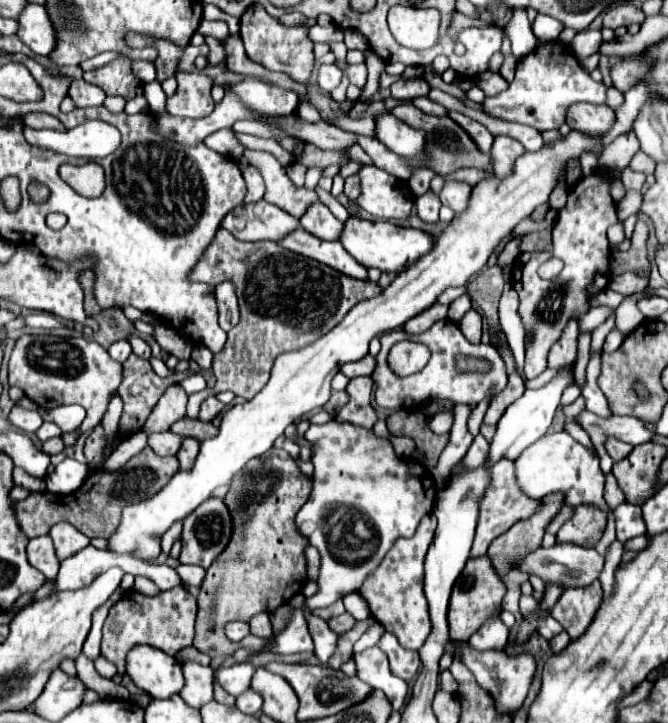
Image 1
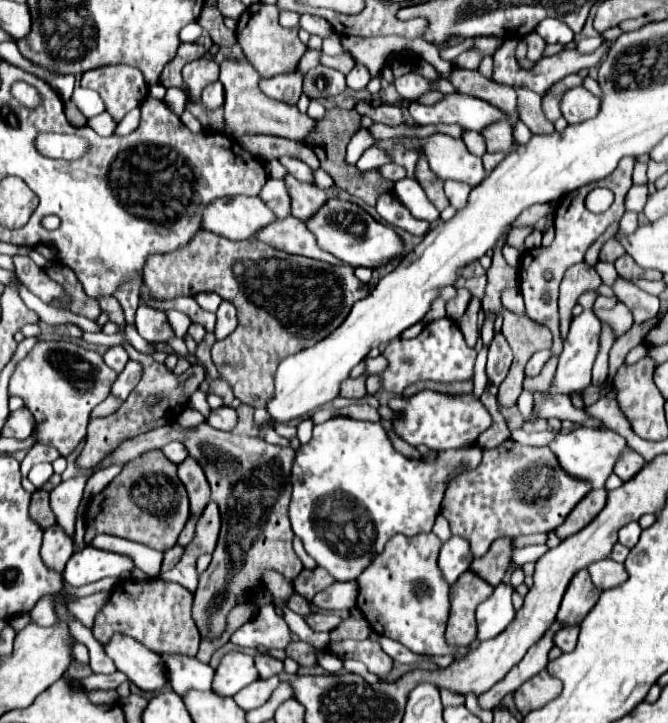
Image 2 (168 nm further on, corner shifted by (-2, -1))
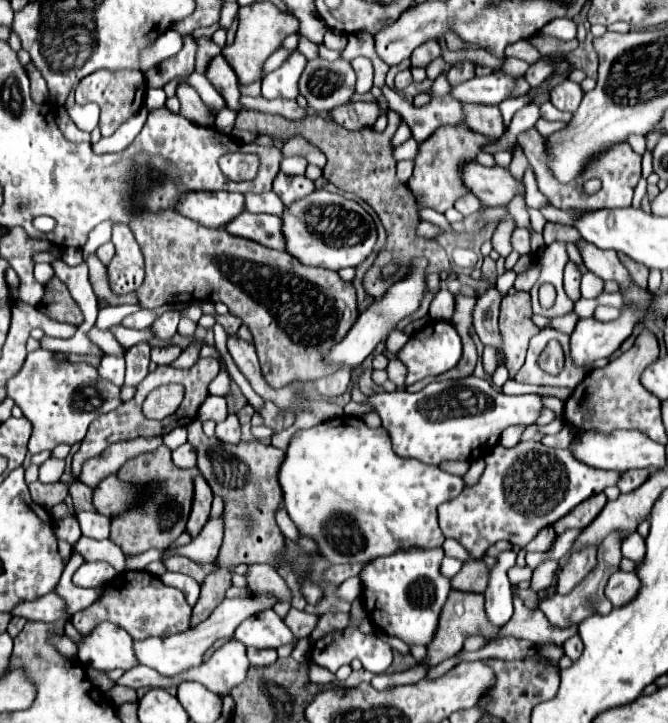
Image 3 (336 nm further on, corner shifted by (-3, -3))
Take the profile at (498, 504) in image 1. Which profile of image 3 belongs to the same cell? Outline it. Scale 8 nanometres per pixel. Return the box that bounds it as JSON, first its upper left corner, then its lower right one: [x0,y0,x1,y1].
[439,441,625,557]

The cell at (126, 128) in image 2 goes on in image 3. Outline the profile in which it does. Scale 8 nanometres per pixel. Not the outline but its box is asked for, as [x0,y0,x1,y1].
[93,107,147,153]

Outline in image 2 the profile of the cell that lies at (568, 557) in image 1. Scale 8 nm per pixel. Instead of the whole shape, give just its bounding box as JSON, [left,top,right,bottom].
[586,557,626,589]

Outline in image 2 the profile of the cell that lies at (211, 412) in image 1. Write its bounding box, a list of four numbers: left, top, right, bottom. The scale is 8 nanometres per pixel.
[206,407,238,431]

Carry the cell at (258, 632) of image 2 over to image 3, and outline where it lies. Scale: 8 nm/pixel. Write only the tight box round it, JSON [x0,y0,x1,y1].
[235,611,291,649]

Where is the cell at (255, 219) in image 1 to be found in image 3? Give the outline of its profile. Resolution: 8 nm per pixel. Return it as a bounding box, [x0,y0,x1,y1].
[175,191,243,229]

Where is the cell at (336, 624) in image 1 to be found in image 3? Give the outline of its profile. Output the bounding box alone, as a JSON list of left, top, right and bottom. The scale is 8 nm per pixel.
[283,609,317,639]

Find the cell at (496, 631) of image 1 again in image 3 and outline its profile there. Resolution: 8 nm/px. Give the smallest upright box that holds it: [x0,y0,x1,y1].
[485,551,515,625]

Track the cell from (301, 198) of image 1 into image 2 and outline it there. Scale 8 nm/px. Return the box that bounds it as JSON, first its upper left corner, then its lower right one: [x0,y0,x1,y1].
[260,179,290,219]

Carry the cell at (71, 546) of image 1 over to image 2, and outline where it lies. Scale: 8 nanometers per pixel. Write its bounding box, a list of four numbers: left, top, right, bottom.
[50,463,102,539]

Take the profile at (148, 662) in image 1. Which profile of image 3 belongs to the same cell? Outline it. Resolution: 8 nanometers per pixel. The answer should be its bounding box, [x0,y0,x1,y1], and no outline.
[77,621,139,671]

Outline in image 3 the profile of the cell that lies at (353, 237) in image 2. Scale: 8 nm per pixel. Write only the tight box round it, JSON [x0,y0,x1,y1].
[281,189,377,271]

